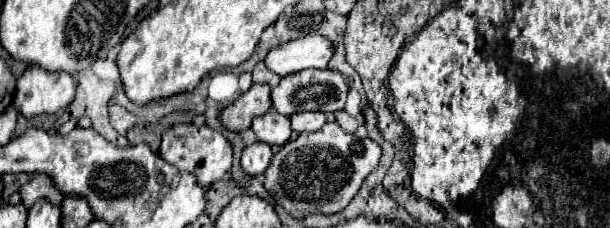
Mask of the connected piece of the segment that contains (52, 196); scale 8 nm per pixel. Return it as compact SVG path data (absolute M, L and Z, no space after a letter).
M34 175L28 183L20 187L20 197L26 209L30 209L38 199L48 199L50 203L56 203L56 205L60 205L64 199L64 195L54 187L48 175Z

